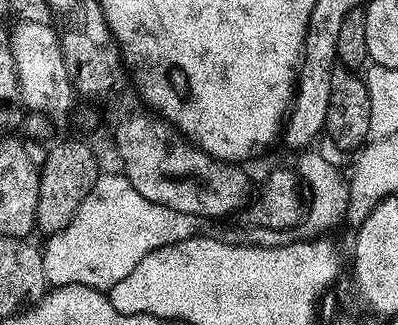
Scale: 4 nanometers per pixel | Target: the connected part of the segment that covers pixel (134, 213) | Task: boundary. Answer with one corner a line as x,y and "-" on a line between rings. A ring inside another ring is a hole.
123,173
97,174
86,201
78,205
74,221
58,233
47,236
42,247
42,269
45,284
52,287
86,285
107,293
122,277
133,271
134,265
159,247
197,238
202,221
194,213
178,213
166,205
146,201

